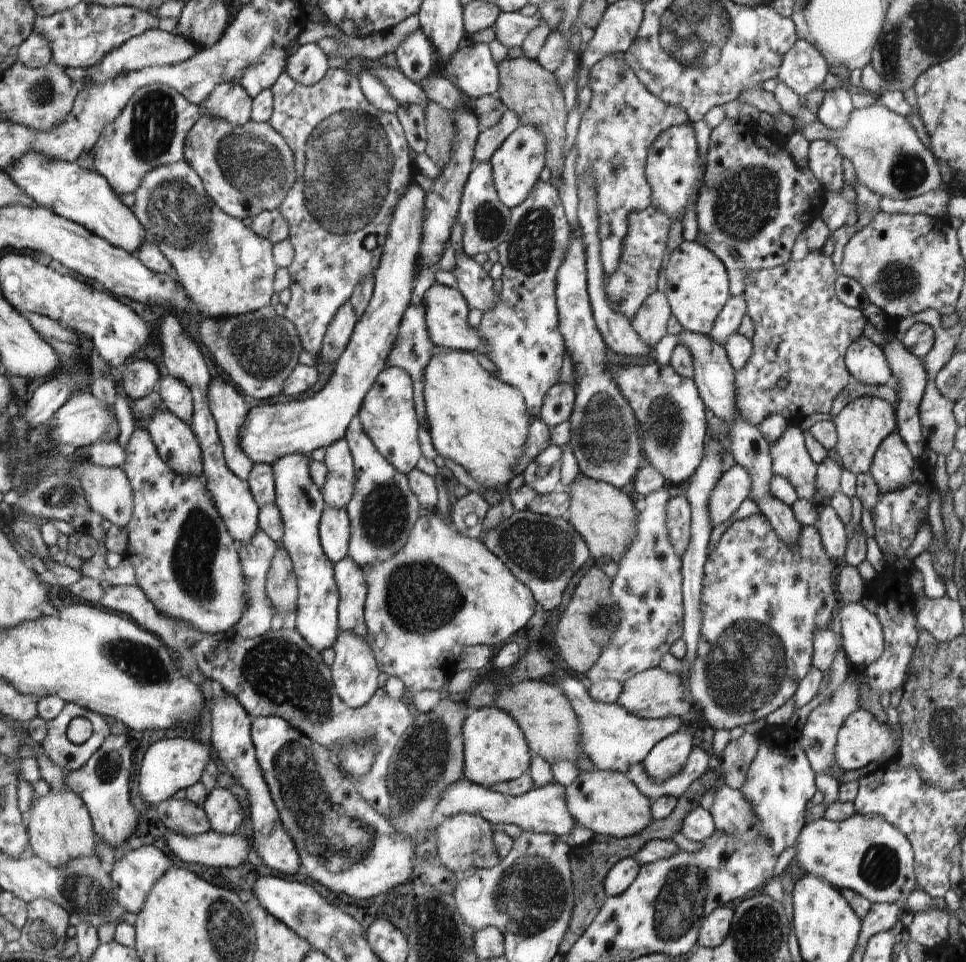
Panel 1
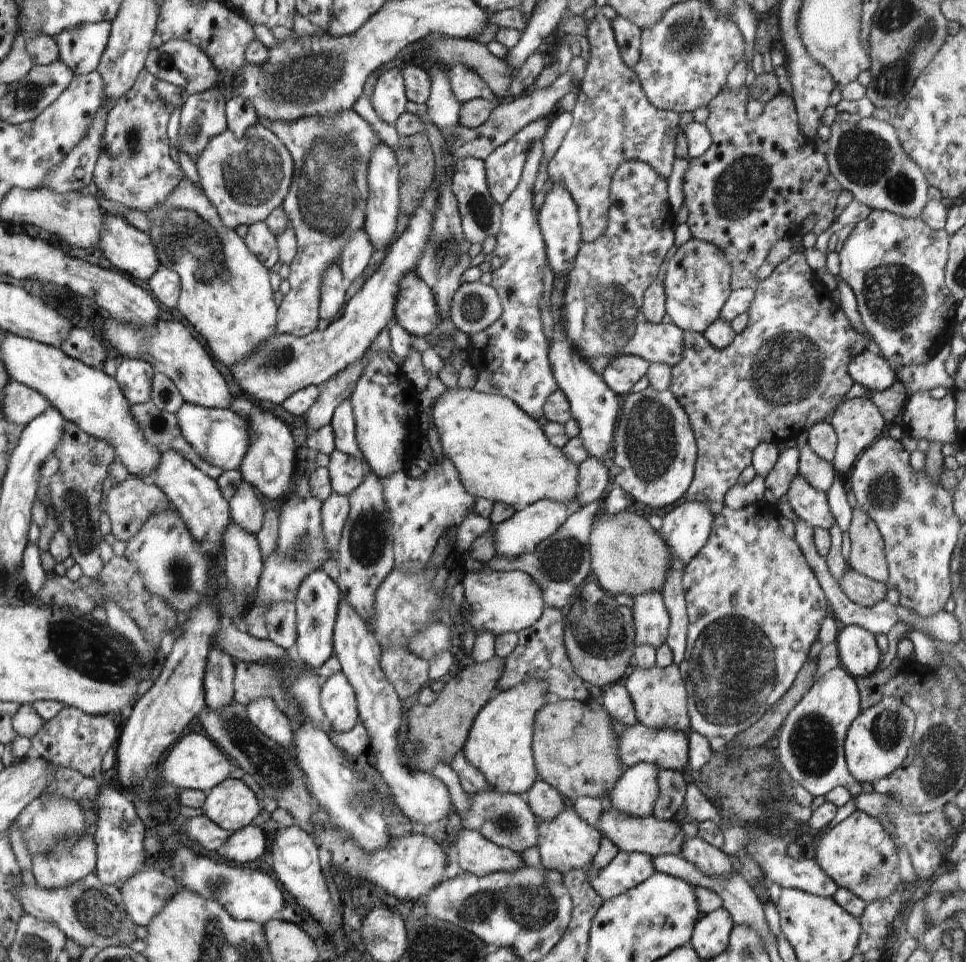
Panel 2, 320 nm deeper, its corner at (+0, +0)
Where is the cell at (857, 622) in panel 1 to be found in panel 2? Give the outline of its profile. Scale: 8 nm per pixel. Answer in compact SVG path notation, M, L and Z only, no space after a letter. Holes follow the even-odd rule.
M848 625L836 637L840 665L855 679L870 676L881 663L882 654L871 632L858 625Z

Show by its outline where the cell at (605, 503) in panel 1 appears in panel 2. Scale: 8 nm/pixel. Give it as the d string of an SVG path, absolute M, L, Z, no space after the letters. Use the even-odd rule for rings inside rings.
M605 508L594 519L590 531L591 571L596 574L598 584L613 597L627 594L633 598L646 593L660 593L665 585L667 571L671 565L671 554L665 540L650 523L634 513L632 509L611 515Z

